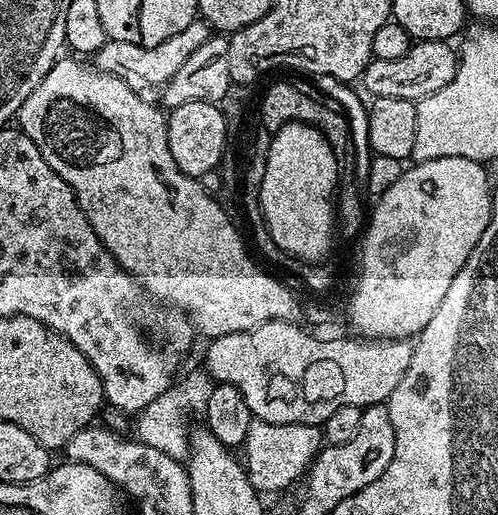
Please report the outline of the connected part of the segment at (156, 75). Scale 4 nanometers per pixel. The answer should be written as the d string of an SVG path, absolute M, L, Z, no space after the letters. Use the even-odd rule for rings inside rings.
M198 18L191 22L191 26L187 26L187 30L179 30L175 38L167 38L167 42L159 42L159 46L144 48L135 42L106 39L104 46L95 53L95 66L100 72L119 78L127 86L131 86L131 90L149 94L152 88L164 89L165 85L171 82L171 78L179 74L183 62L187 62L187 58L191 58L191 54L195 54L195 50L199 50L199 46L203 46L203 42L210 38L209 25Z

